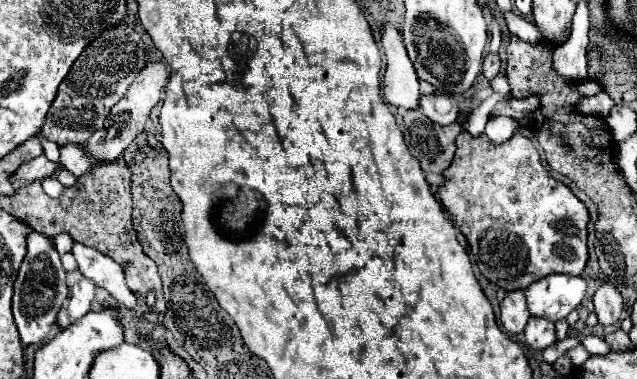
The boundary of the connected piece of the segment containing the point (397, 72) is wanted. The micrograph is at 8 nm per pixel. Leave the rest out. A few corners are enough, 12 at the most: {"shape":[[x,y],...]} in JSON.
{"shape":[[385,22],[383,98],[417,110],[419,78],[401,32]]}

